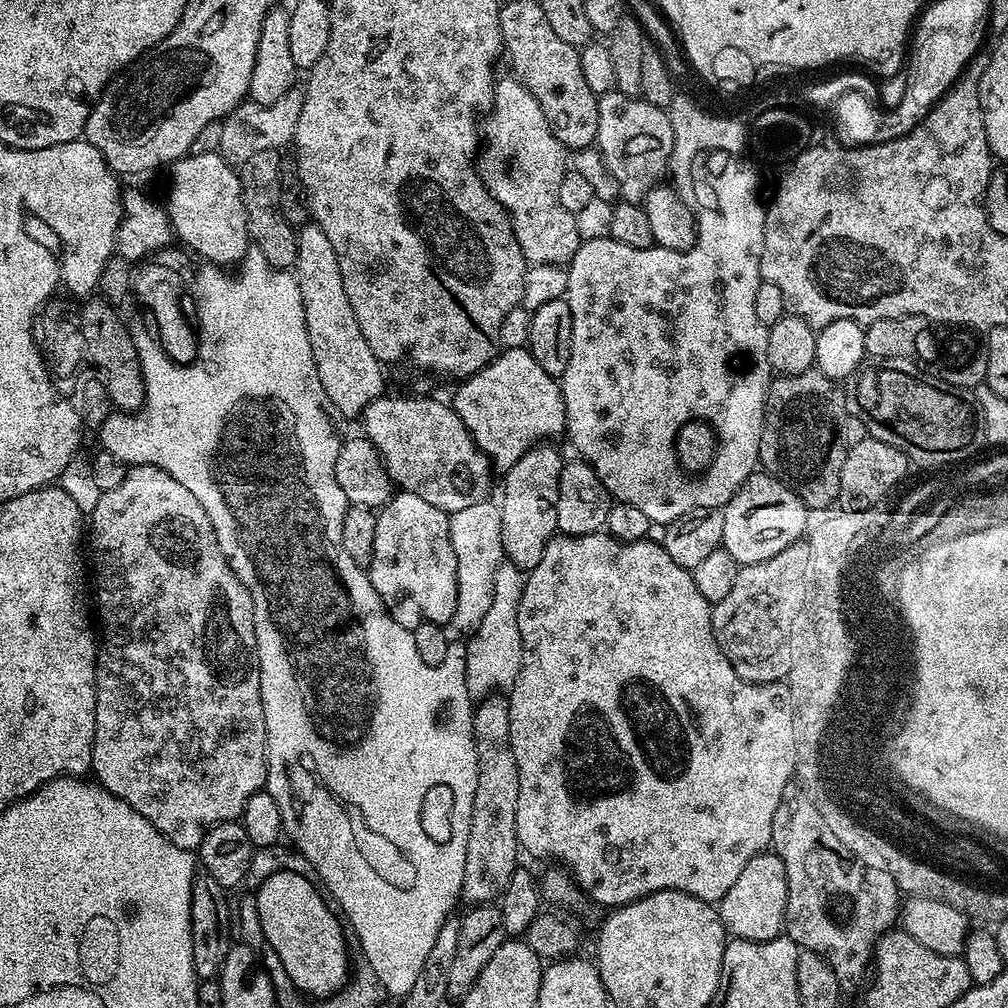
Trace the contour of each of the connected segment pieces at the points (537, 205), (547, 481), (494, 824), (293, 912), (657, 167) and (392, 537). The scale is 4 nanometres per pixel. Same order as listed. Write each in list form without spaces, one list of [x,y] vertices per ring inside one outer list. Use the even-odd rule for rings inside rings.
[[[507,74],[495,81],[492,90],[492,102],[487,109],[486,115],[482,120],[482,147],[479,149],[478,155],[474,161],[474,171],[480,177],[480,181],[486,186],[486,190],[493,196],[494,199],[502,205],[505,212],[508,213],[508,219],[512,222],[512,229],[514,230],[514,238],[518,242],[518,246],[522,250],[525,260],[529,265],[567,265],[569,260],[574,258],[574,254],[580,248],[582,243],[580,235],[578,234],[578,226],[576,225],[576,218],[573,212],[566,210],[566,206],[562,206],[562,202],[558,202],[558,186],[562,186],[562,178],[570,164],[570,152],[565,148],[562,142],[558,142],[558,138],[554,138],[554,134],[550,130],[550,122],[546,122],[546,114],[542,114],[542,106],[538,106],[538,102],[534,98],[534,94],[530,94],[530,90],[526,90],[526,86],[521,84],[516,79],[515,75]]]
[[[541,442],[531,448],[514,466],[504,473],[504,497],[498,500],[502,518],[502,546],[507,563],[518,566],[527,574],[538,562],[542,562],[542,550],[557,535],[556,507],[558,506],[558,478],[566,460],[548,442]]]
[[[501,698],[489,699],[481,703],[472,714],[472,733],[478,754],[478,790],[470,809],[472,817],[468,820],[466,835],[466,870],[462,878],[462,896],[469,905],[491,904],[499,901],[510,878],[516,873],[518,861],[516,852],[521,851],[520,841],[516,839],[516,811],[518,810],[518,762],[514,762],[514,750],[510,746],[510,714],[508,701]]]
[[[279,872],[270,874],[270,878],[262,882],[262,886],[255,895],[264,943],[276,951],[282,966],[286,966],[286,974],[290,974],[290,982],[294,982],[299,992],[303,992],[308,998],[323,998],[343,988],[348,983],[350,975],[350,955],[347,940],[344,937],[346,928],[341,917],[335,911],[332,913],[328,909],[329,901],[325,893],[317,885],[302,878],[302,874]]]
[[[615,91],[599,97],[598,130],[595,143],[610,174],[618,182],[620,196],[626,202],[638,204],[651,188],[657,187],[669,171],[674,146],[674,130],[665,109],[643,98]]]
[[[401,490],[376,512],[374,554],[366,571],[394,622],[407,628],[414,629],[420,624],[447,625],[458,606],[458,566],[454,558],[454,546],[450,542],[448,517],[449,513],[430,506],[425,499]]]

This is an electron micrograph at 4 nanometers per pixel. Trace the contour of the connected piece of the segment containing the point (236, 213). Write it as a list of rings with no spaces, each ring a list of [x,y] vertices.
[[[214,151],[189,154],[176,161],[171,172],[172,193],[166,199],[166,211],[179,243],[200,256],[247,256],[250,251],[248,212],[244,209],[239,171],[219,151]]]

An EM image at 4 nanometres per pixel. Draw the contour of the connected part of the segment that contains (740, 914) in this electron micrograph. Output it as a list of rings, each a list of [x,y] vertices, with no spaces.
[[[771,850],[759,852],[750,862],[746,862],[746,870],[738,874],[738,879],[718,905],[720,921],[724,924],[725,933],[738,940],[773,940],[784,932],[784,915],[786,914],[786,898],[788,883],[786,882],[786,866],[782,866],[782,858],[778,858]]]

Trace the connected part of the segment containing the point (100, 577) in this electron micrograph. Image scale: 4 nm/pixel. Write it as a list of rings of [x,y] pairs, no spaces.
[[[137,464],[129,467],[126,478],[122,478],[121,484],[115,490],[100,493],[98,504],[90,513],[90,520],[92,520],[92,568],[90,564],[90,572],[91,575],[92,572],[96,575],[96,608],[100,611],[100,620],[98,616],[98,647],[96,649],[96,725],[94,726],[94,746],[92,747],[92,766],[90,772],[107,792],[114,794],[118,798],[122,798],[122,802],[126,802],[134,810],[138,810],[138,814],[142,814],[142,818],[146,818],[146,822],[153,824],[167,840],[174,842],[174,846],[196,850],[199,849],[205,834],[214,825],[224,824],[228,820],[239,821],[240,815],[244,812],[246,802],[250,802],[250,798],[254,798],[254,794],[265,791],[268,783],[266,714],[262,714],[260,668],[256,664],[254,602],[250,598],[246,586],[236,577],[234,570],[228,565],[228,560],[222,554],[222,550],[218,546],[218,538],[214,534],[214,526],[210,522],[206,510],[202,510],[202,505],[198,502],[198,498],[194,498],[194,494],[190,494],[190,490],[186,490],[186,486],[182,486],[182,482],[177,482],[175,478],[170,478],[170,474],[166,474],[166,470],[162,470],[158,466],[150,466],[149,464]]]

